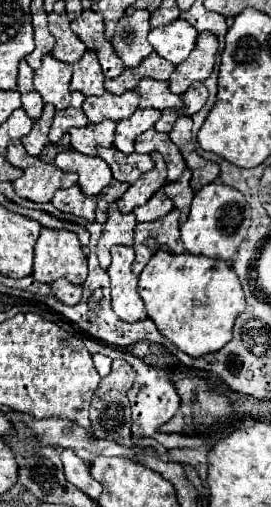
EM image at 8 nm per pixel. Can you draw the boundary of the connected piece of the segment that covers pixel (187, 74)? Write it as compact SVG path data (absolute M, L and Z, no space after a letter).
M202 31L198 35L196 47L190 53L190 57L176 65L176 71L172 73L168 85L170 91L176 95L186 93L186 89L194 83L194 81L204 81L210 77L212 69L214 69L214 59L216 59L216 51L218 51L218 41L210 31Z

